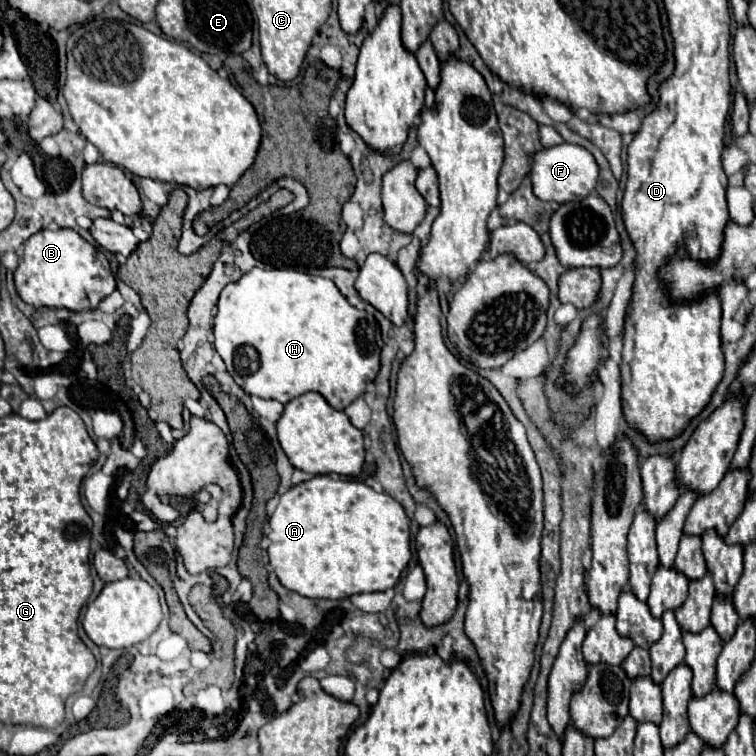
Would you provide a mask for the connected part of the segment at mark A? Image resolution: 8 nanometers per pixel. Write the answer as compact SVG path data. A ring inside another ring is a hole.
M325 474L293 486L279 498L271 516L269 562L287 590L307 598L349 598L359 592L385 592L393 588L411 558L409 518L403 506L385 492L375 492L363 482L339 480Z

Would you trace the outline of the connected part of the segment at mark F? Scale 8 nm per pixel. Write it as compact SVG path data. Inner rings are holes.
M565 142L551 148L541 148L539 152L533 152L529 158L531 158L529 176L533 182L533 194L539 200L555 200L559 204L571 200L583 200L597 186L597 176L599 176L597 162L589 150L577 144Z

